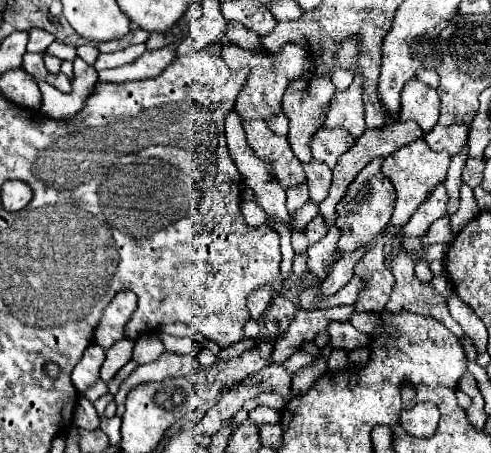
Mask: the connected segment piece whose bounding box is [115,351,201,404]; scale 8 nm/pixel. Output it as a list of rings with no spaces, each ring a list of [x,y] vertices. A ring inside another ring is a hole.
[[[165,351],[157,361],[139,365],[121,385],[117,392],[115,401],[117,404],[124,404],[127,393],[131,387],[141,385],[141,383],[151,383],[151,381],[163,381],[167,377],[189,377],[193,369],[197,369],[201,363],[197,363],[197,355],[181,355],[181,353],[169,353]]]

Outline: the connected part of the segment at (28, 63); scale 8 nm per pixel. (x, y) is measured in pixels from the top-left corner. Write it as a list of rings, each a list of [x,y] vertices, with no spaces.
[[[25,53],[23,55],[23,69],[31,73],[37,81],[45,81],[47,69],[43,65],[43,55],[41,53]]]

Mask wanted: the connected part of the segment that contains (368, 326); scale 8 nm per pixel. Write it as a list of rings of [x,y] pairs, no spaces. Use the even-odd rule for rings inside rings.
[[[355,313],[355,315],[351,315],[349,323],[367,335],[381,333],[381,315],[379,313]]]

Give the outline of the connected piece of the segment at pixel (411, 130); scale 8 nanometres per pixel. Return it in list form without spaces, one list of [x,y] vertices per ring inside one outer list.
[[[395,121],[395,123],[389,123],[389,125],[381,127],[381,129],[367,129],[367,131],[359,137],[359,141],[355,141],[355,145],[353,145],[351,149],[347,149],[347,151],[339,157],[339,161],[337,161],[337,165],[335,165],[335,169],[333,169],[333,183],[331,183],[329,195],[327,195],[327,199],[319,205],[319,207],[321,207],[321,215],[323,215],[327,221],[335,219],[335,207],[337,207],[337,203],[341,201],[341,197],[345,195],[345,189],[347,189],[349,183],[357,177],[357,173],[359,173],[369,161],[373,161],[373,157],[387,157],[387,155],[391,155],[393,151],[397,151],[399,147],[409,145],[411,141],[421,139],[421,137],[424,137],[424,133],[419,129],[419,125],[413,125],[413,121]]]

